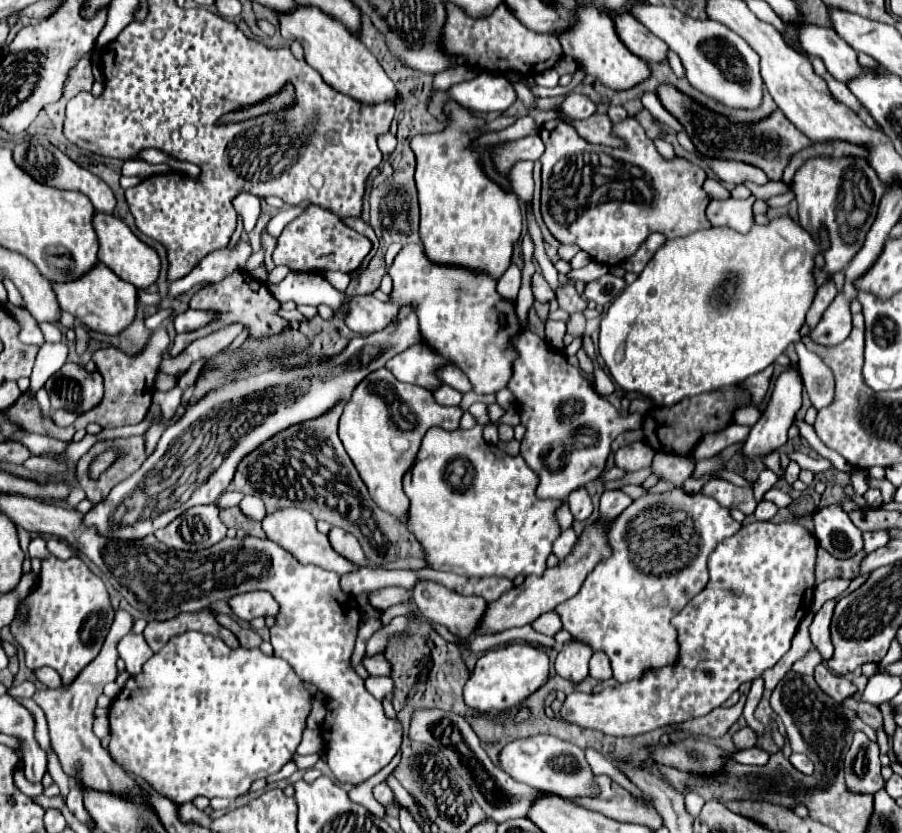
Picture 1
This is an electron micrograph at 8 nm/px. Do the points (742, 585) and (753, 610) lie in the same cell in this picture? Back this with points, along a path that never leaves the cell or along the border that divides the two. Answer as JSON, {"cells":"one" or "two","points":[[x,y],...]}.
{"cells":"one","points":[[760,609]]}

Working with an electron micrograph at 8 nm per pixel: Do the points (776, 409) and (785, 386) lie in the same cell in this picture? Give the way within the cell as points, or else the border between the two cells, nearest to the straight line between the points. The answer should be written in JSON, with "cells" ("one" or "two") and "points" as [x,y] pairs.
{"cells":"one","points":[[777,398]]}

